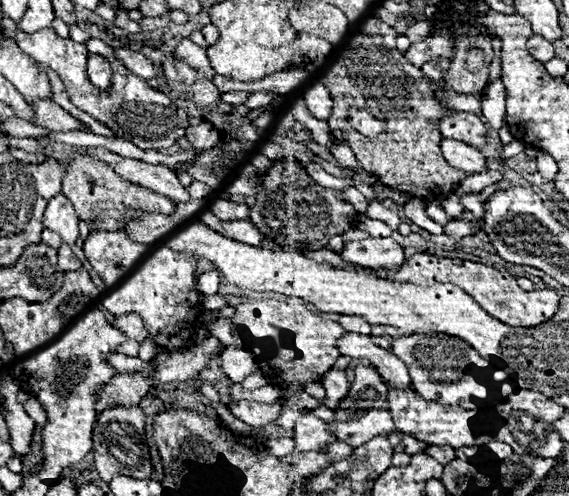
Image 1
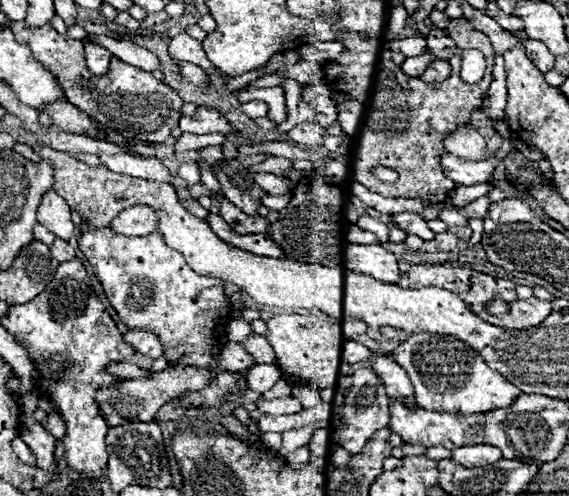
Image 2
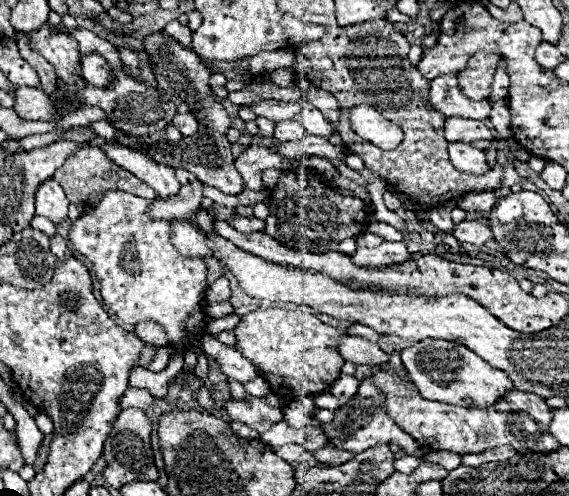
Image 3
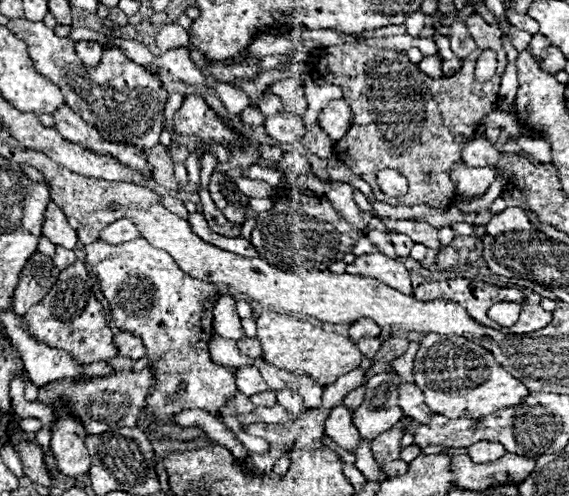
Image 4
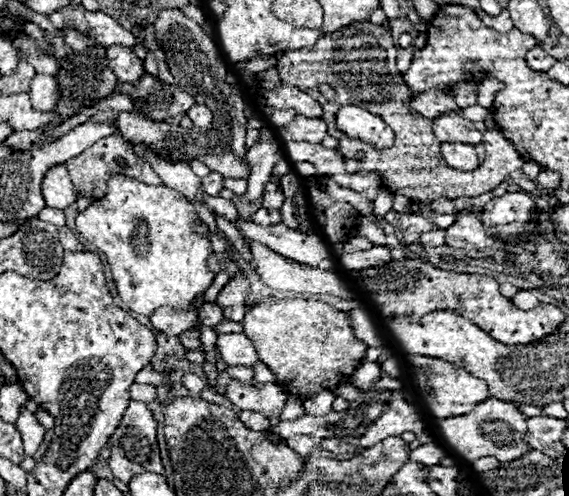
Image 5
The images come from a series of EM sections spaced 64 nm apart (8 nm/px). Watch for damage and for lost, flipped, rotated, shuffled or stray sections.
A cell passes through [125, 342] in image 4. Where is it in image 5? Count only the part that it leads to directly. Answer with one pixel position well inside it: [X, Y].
[168, 322]

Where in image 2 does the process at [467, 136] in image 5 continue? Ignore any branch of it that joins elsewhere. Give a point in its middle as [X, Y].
[467, 143]

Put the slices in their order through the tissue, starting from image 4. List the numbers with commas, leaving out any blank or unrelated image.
4, 2, 1, 3, 5

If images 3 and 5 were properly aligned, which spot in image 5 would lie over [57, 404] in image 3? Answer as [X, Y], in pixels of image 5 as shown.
[62, 401]

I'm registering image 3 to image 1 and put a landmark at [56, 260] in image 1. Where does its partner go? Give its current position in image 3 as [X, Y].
[46, 250]

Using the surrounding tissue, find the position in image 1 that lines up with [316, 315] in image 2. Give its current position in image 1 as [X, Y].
[296, 304]

